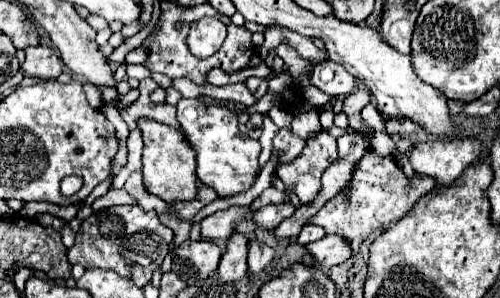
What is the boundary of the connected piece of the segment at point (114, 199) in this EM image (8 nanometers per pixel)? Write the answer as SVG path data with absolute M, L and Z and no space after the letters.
M109 189L107 195L95 199L95 203L91 205L93 211L99 211L99 209L107 209L107 207L113 207L113 205L133 205L135 199L131 195L127 195L125 189Z

